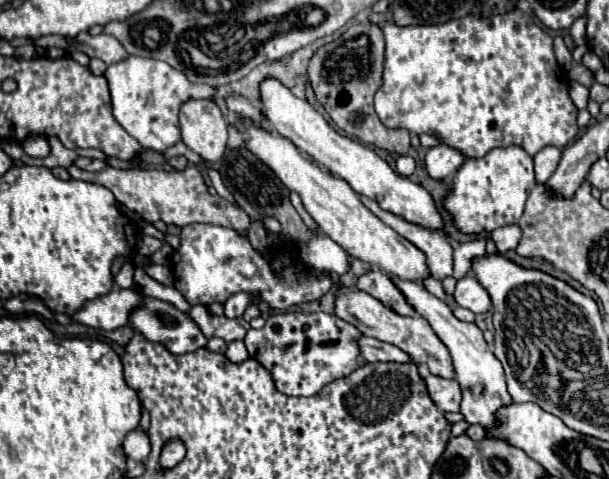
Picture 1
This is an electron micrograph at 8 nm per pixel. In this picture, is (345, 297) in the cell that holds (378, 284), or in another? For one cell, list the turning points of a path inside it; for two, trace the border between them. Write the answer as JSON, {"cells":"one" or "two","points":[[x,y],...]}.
{"cells":"two","points":[[356,285],[360,290],[380,300],[380,302],[392,308],[399,315],[411,317],[416,317],[417,315]]}

